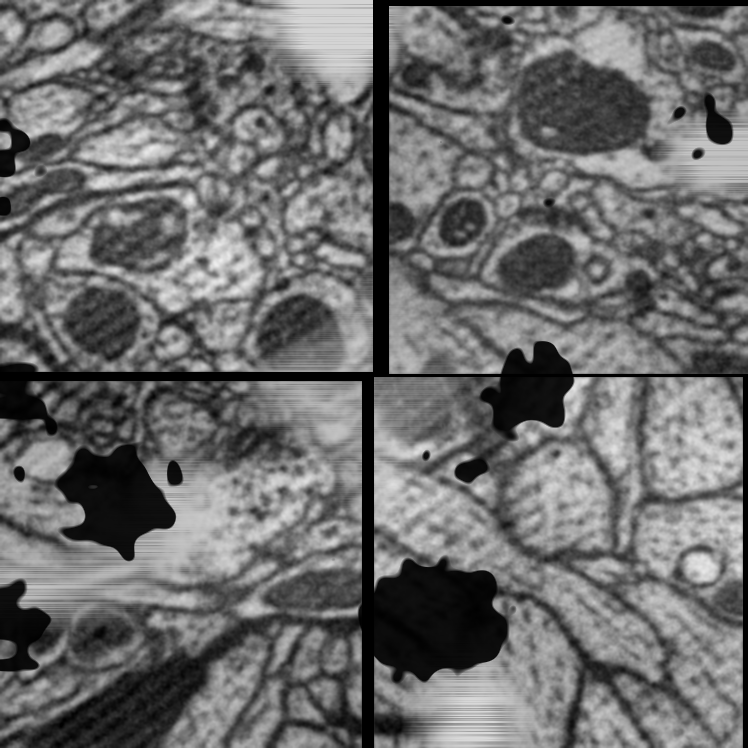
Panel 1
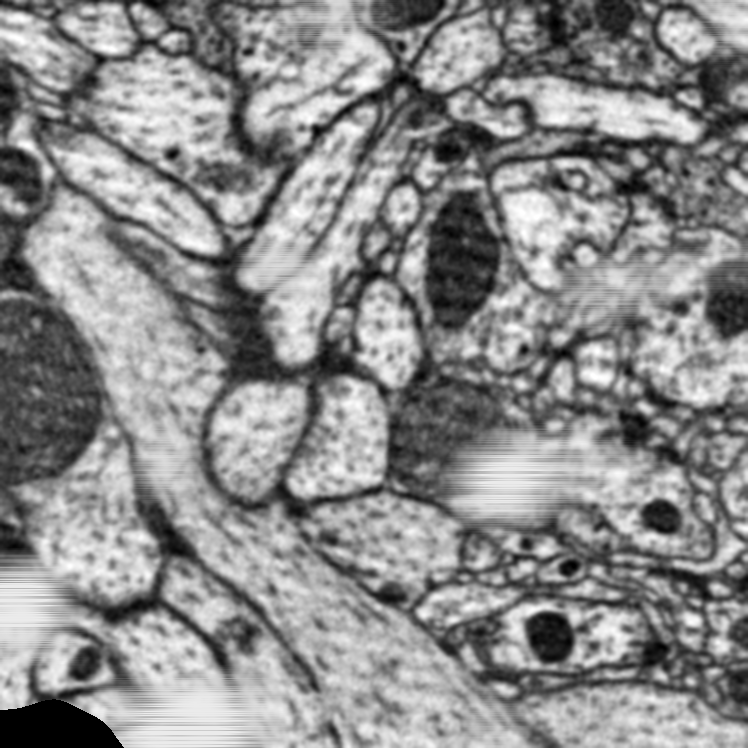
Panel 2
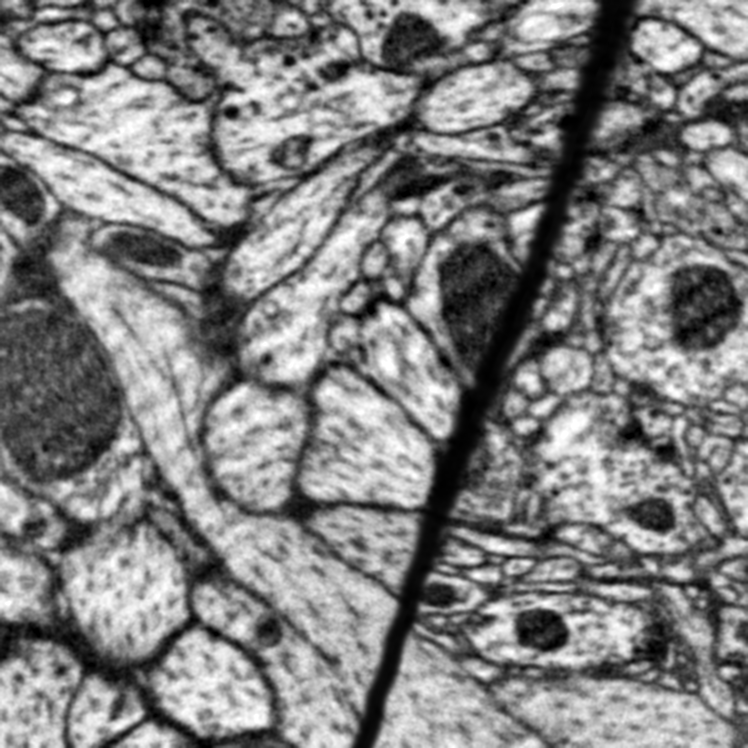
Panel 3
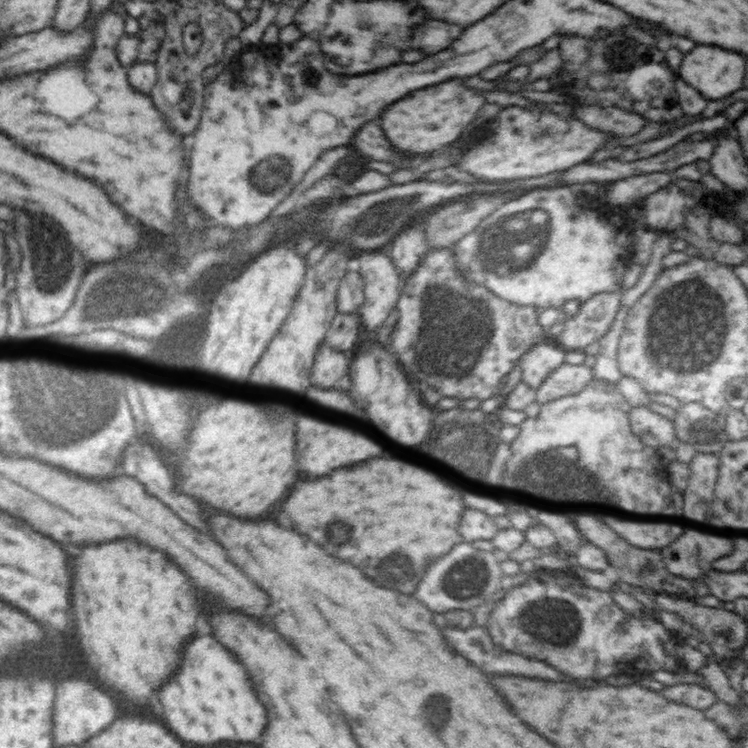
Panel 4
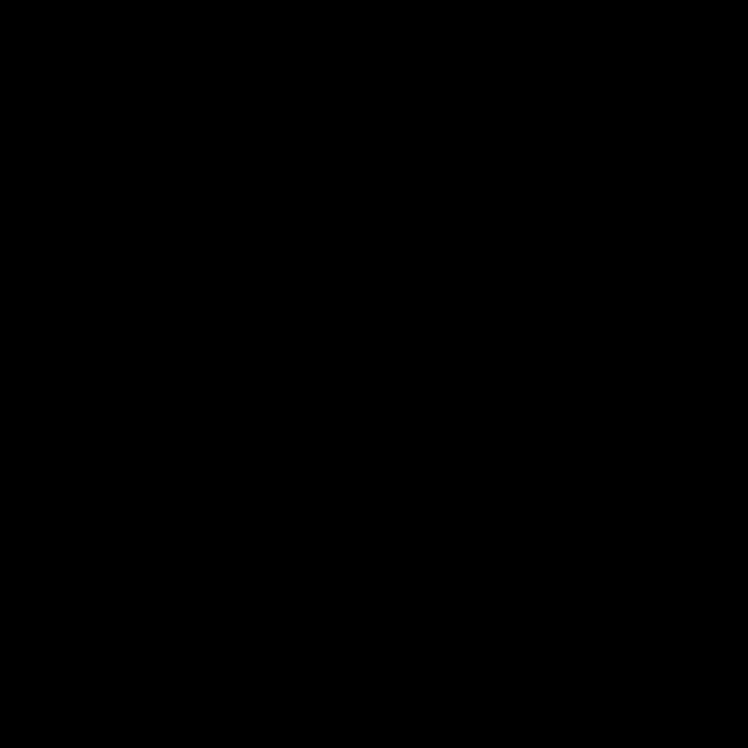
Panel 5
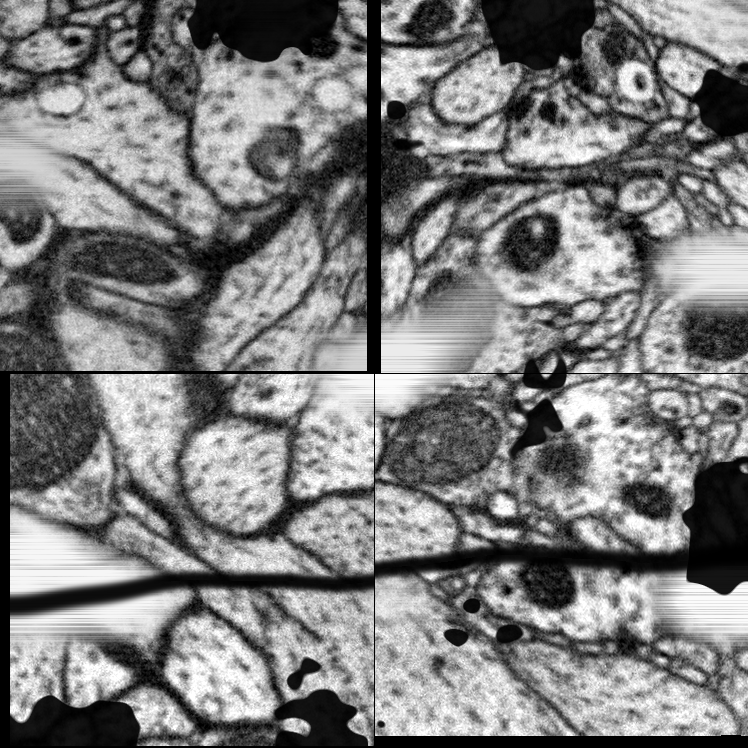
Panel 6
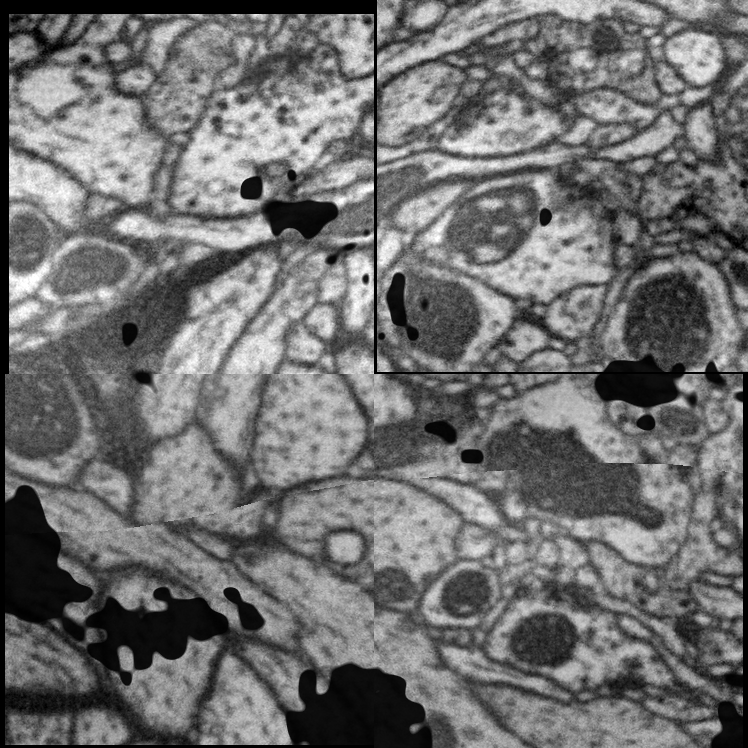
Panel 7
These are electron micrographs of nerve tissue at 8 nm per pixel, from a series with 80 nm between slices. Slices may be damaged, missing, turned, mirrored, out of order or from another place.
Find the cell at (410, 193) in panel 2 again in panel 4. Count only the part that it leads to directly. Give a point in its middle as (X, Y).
(382, 284)

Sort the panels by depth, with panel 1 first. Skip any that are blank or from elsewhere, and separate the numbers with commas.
1, 7, 4, 6, 3, 2

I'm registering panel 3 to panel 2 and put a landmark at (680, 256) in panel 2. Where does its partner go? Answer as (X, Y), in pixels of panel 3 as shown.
(651, 255)

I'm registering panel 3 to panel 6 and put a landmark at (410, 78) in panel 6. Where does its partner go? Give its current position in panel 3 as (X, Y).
(391, 101)

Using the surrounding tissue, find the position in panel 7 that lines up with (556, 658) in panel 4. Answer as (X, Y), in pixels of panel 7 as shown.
(551, 670)

